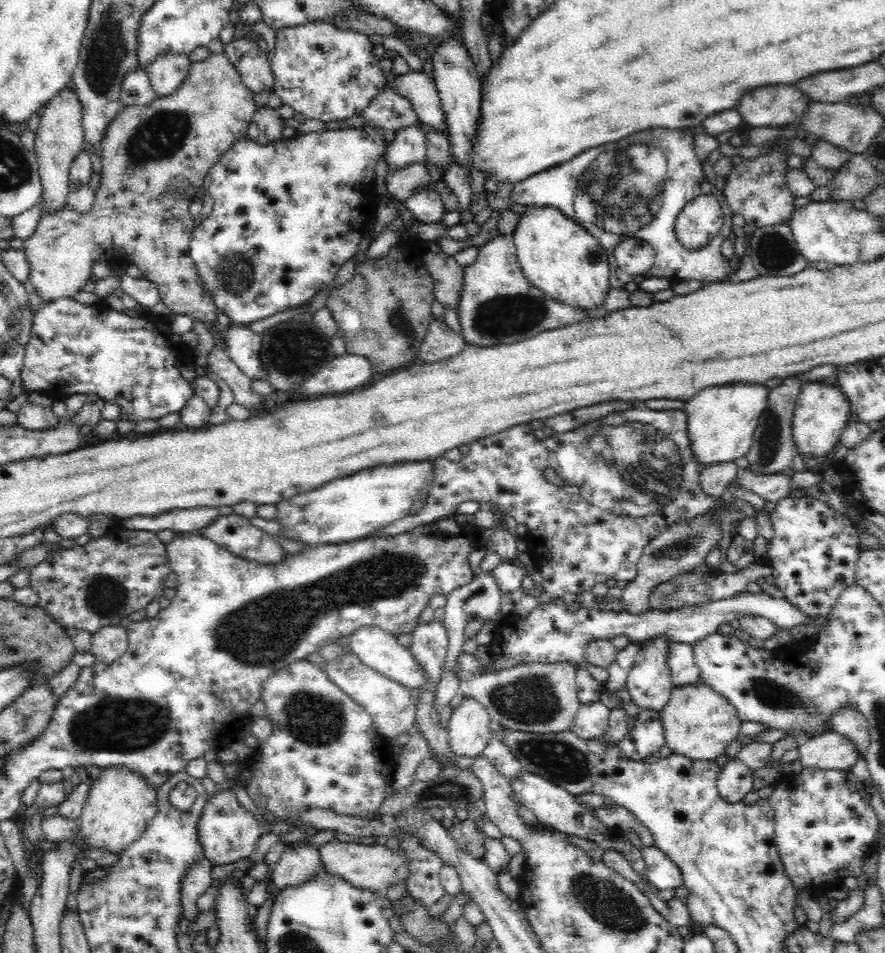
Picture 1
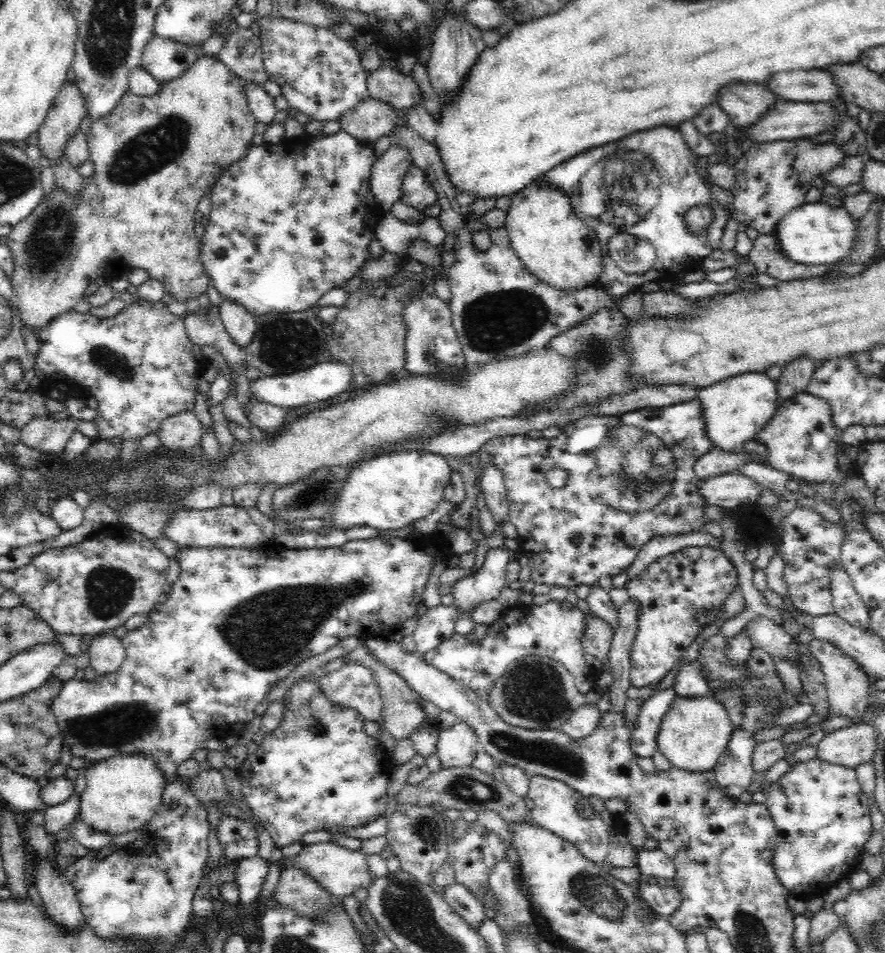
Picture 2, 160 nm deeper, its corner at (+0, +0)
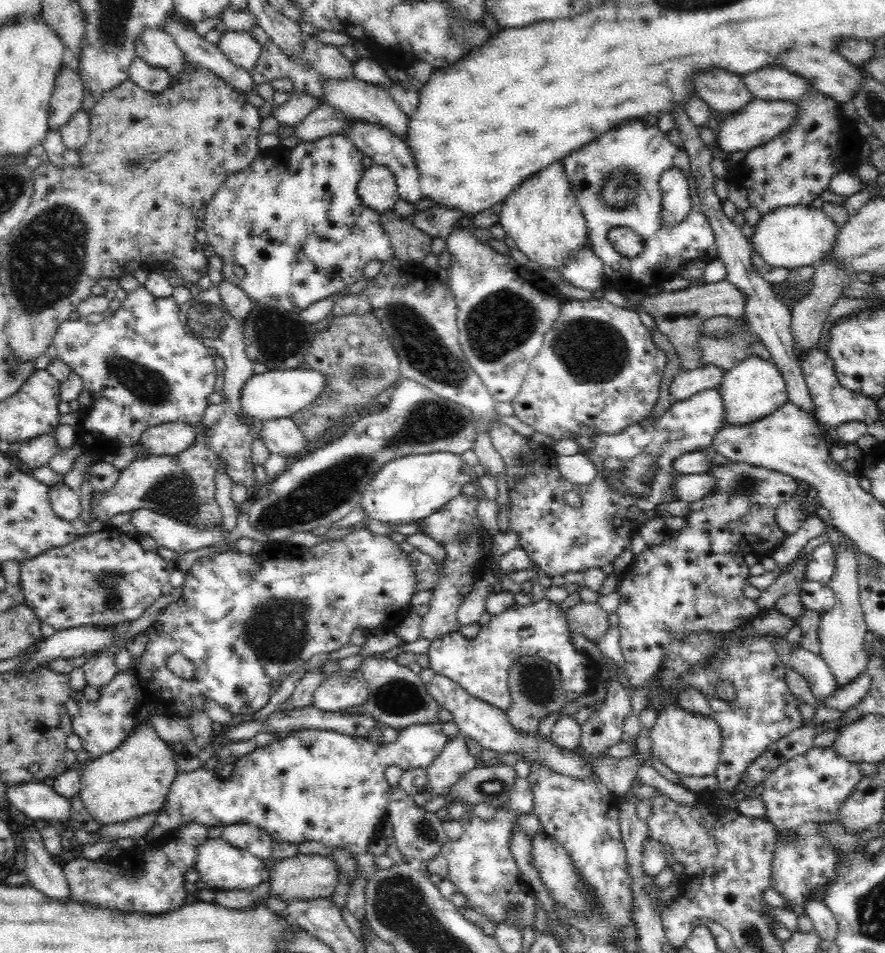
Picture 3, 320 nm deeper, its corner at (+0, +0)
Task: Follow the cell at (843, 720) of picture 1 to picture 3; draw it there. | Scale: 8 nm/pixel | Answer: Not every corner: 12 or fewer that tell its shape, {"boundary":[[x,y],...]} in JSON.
{"boundary":[[841,541],[818,626],[838,688],[866,672],[858,548]]}

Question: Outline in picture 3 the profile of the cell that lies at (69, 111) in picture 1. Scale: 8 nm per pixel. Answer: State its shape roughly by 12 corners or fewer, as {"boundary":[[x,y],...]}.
{"boundary":[[63,64],[49,103],[50,130],[82,109],[85,88]]}

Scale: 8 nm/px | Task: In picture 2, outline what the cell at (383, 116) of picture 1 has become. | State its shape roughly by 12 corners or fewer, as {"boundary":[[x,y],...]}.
{"boundary":[[367,98],[334,121],[370,143],[406,120],[402,110]]}

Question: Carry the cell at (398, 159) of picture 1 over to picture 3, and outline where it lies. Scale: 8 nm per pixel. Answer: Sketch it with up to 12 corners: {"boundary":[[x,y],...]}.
{"boundary":[[372,165],[356,186],[364,207],[383,213],[399,194],[389,168]]}

